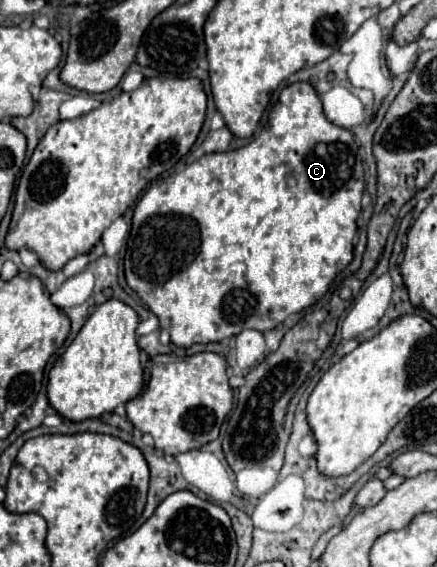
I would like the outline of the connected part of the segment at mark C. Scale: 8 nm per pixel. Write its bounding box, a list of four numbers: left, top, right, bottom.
[125,81,365,349]

